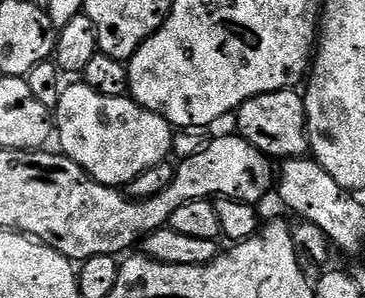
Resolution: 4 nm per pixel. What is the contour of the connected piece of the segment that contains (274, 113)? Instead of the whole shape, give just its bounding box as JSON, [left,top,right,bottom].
[237,89,308,160]

